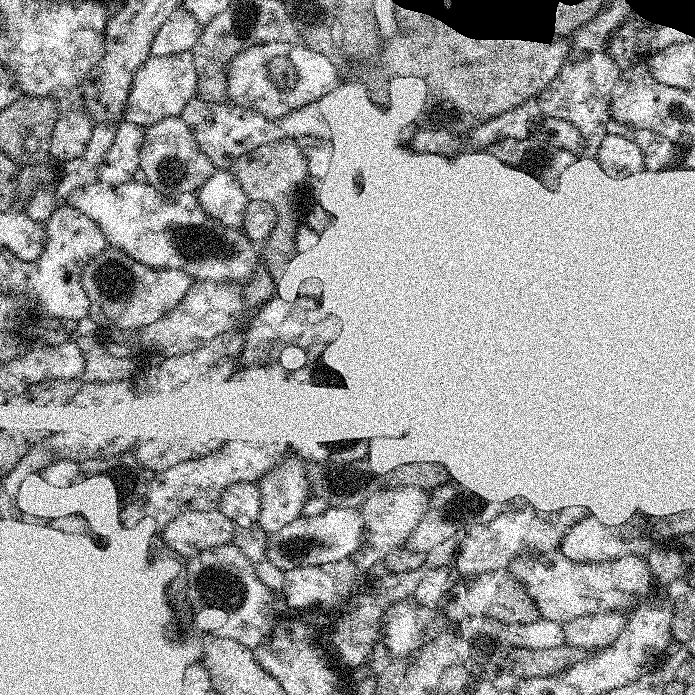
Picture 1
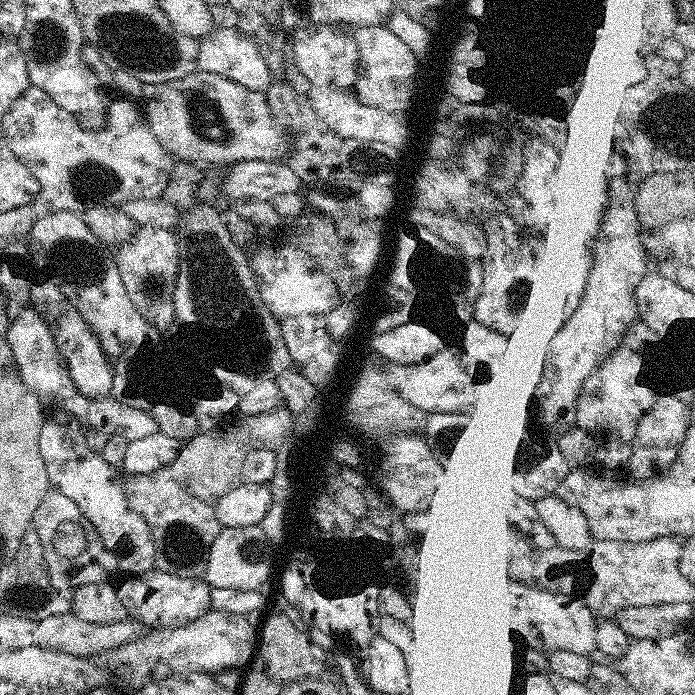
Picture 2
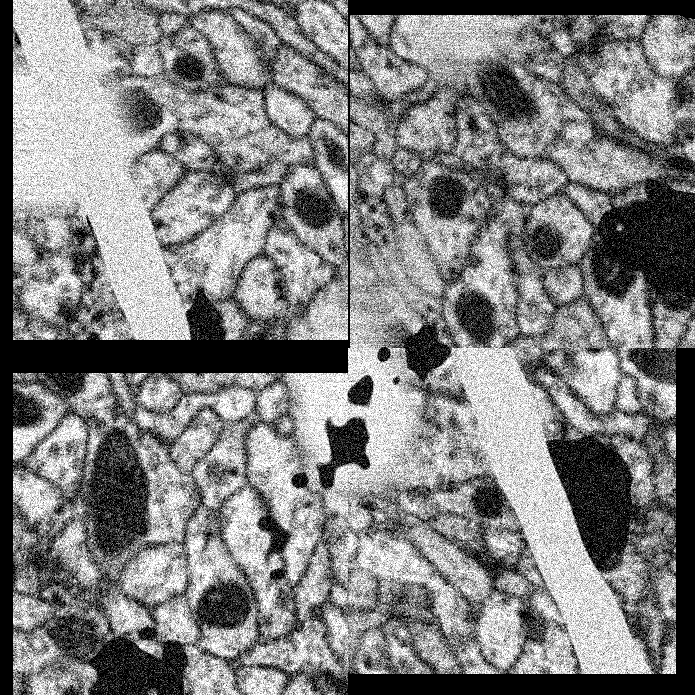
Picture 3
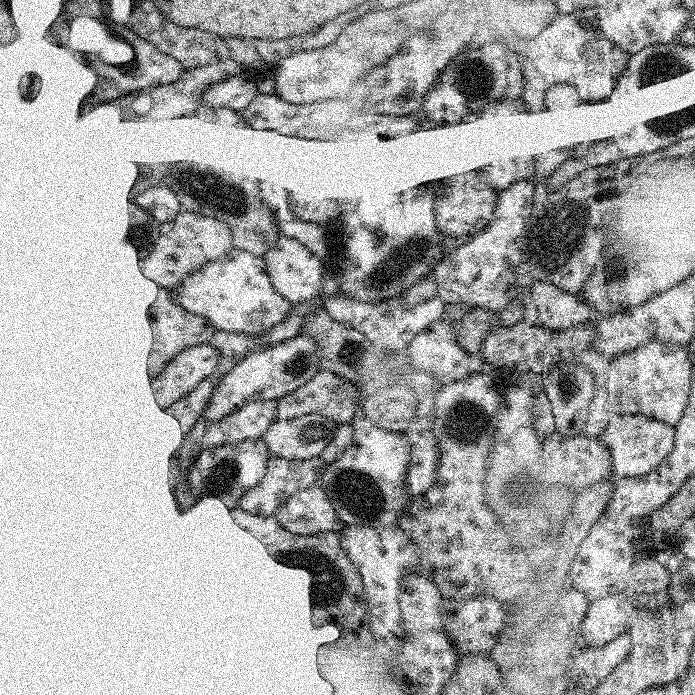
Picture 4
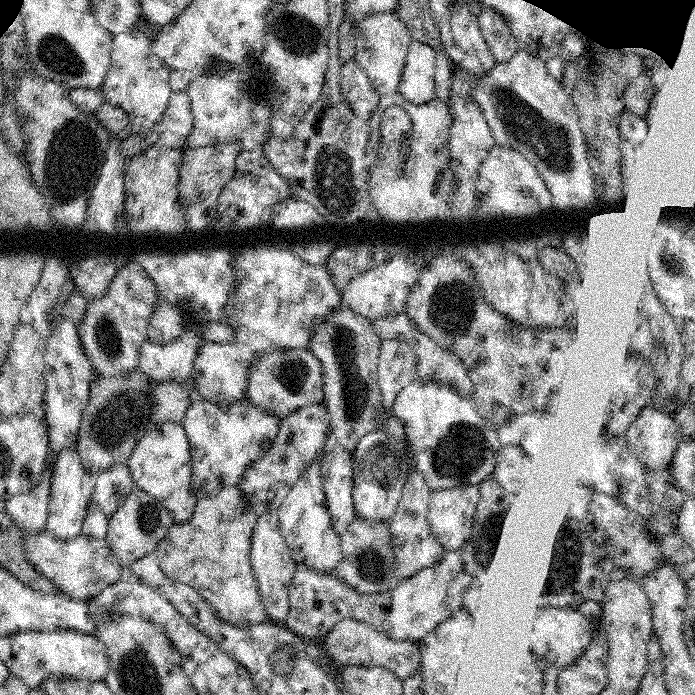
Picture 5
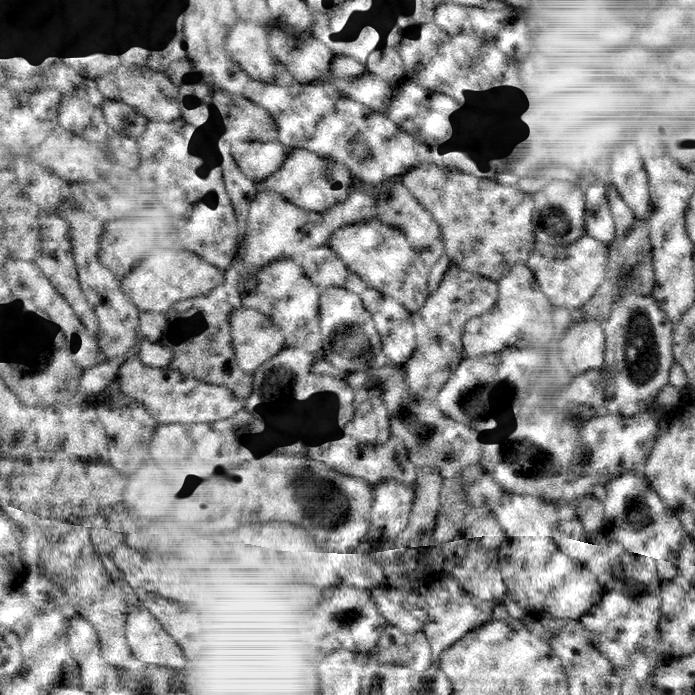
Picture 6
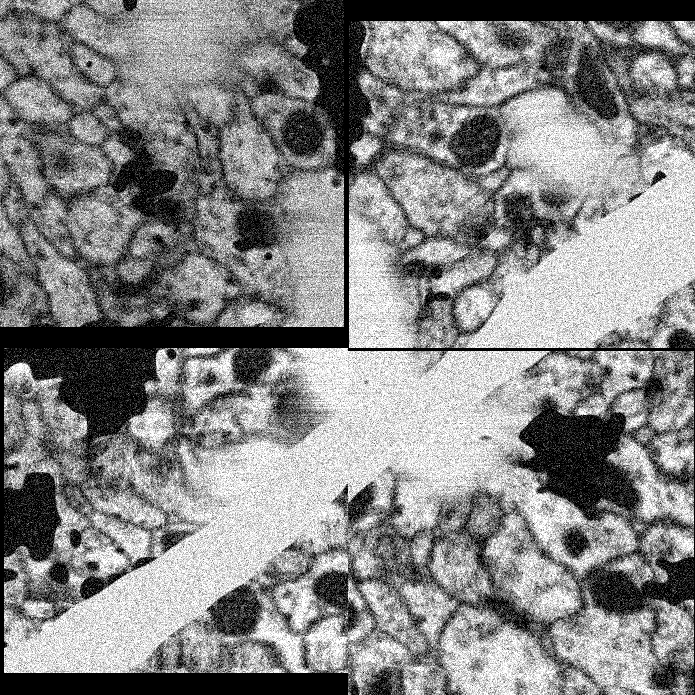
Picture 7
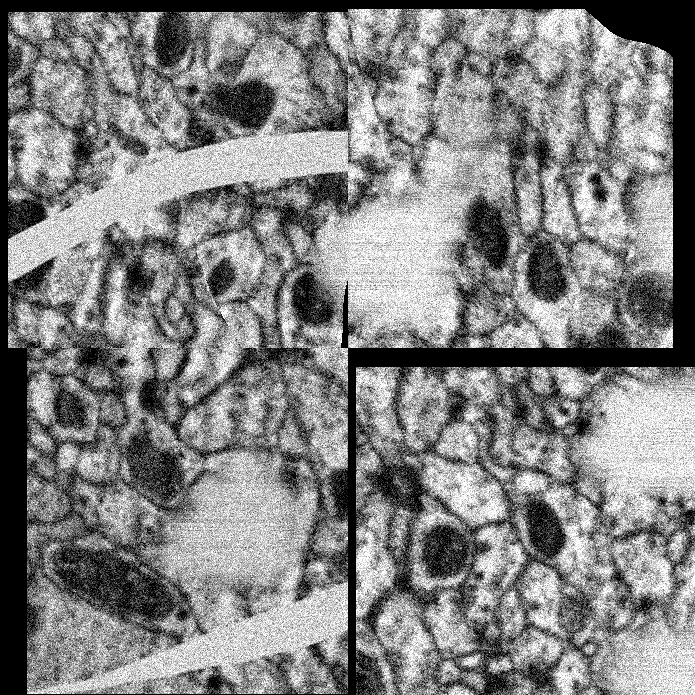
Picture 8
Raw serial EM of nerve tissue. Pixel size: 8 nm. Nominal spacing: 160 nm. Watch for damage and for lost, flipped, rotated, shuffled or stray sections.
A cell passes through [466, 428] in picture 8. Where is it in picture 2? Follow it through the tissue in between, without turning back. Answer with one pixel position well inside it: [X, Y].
[568, 529]

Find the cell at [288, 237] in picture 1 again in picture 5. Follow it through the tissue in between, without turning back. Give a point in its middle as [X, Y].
[117, 411]

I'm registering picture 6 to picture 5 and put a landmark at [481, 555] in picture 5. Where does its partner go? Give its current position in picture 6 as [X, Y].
[219, 320]

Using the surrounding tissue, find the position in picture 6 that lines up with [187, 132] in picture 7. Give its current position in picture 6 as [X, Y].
[226, 186]

